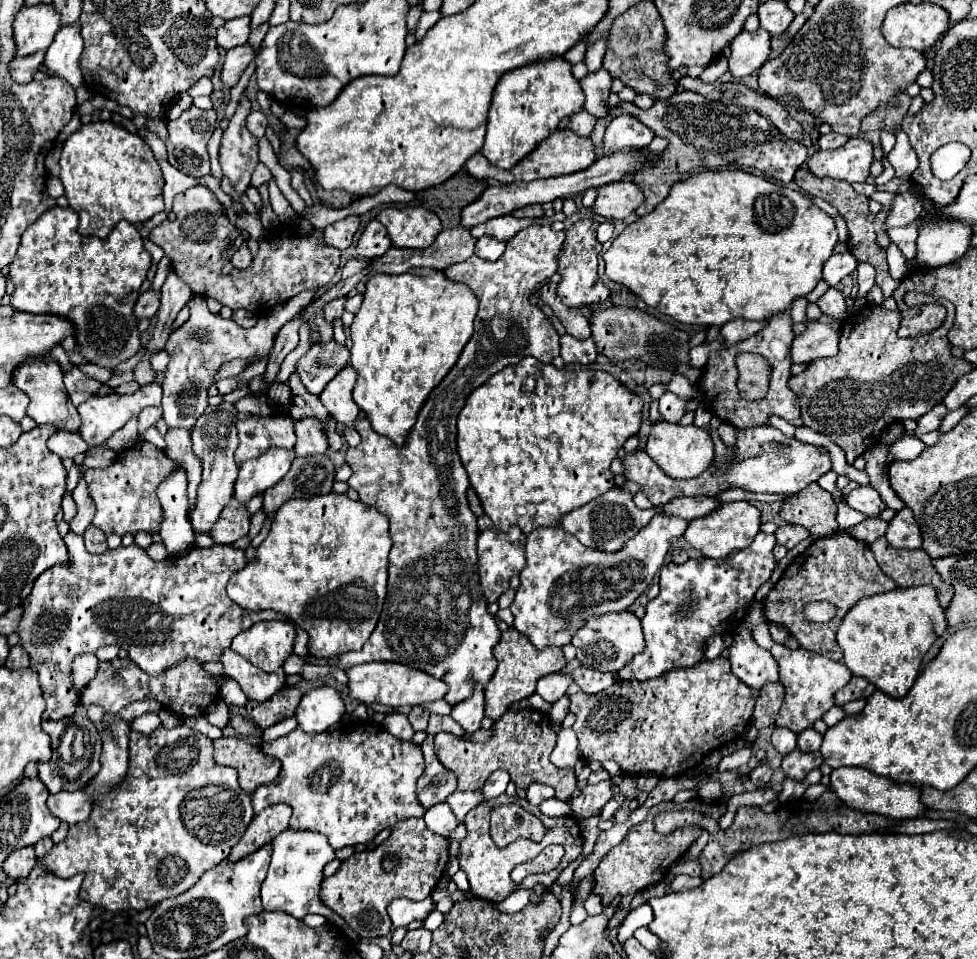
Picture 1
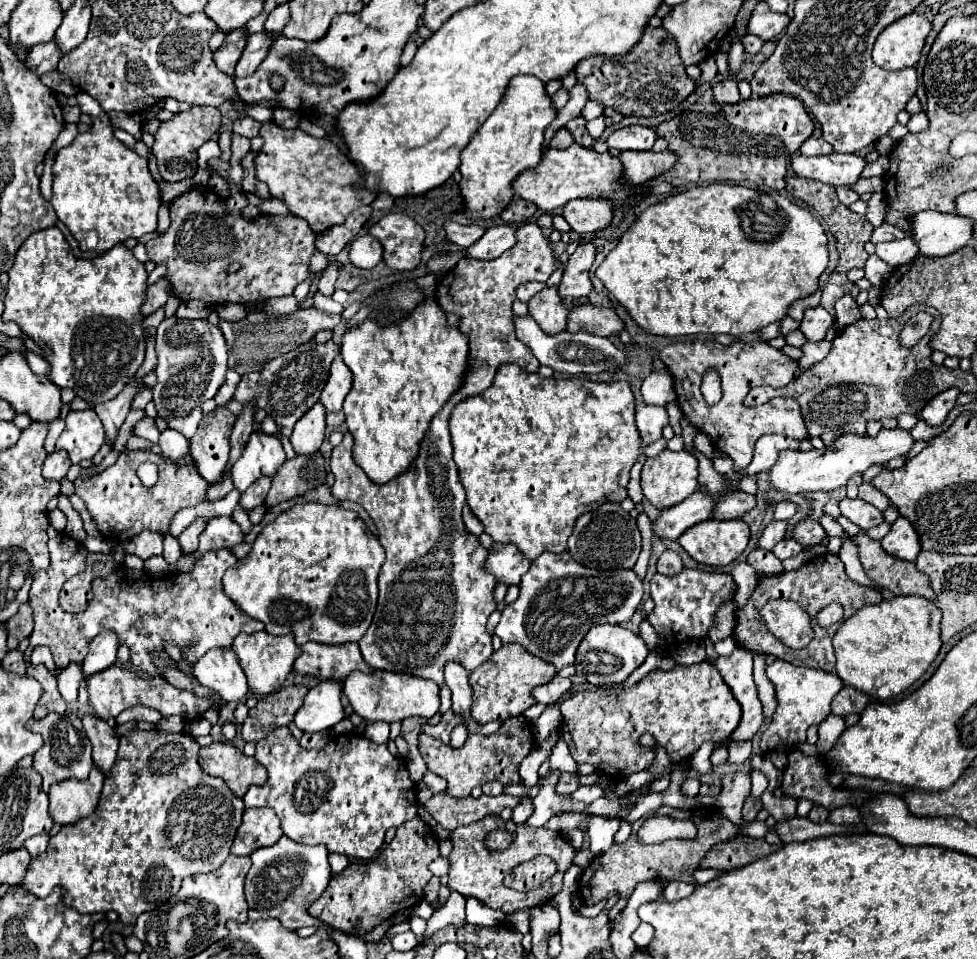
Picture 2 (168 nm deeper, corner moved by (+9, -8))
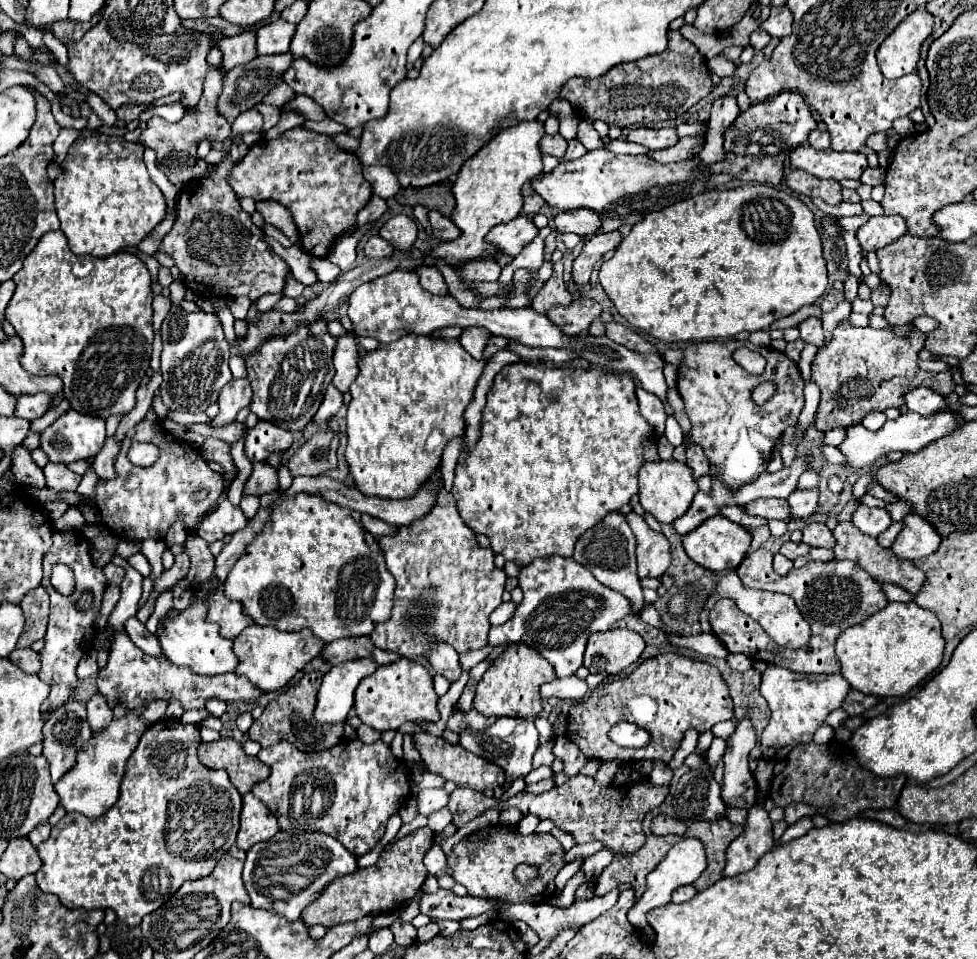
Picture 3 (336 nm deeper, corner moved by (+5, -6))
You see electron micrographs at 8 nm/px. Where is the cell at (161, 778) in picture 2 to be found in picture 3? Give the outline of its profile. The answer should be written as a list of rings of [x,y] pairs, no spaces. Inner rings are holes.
[[[164,718],[146,728],[136,752],[126,762],[118,802],[98,818],[66,814],[46,842],[38,846],[42,868],[36,872],[38,888],[56,894],[66,908],[112,908],[116,916],[138,926],[142,918],[160,908],[186,880],[208,876],[218,860],[234,846],[242,796],[234,788],[226,770],[210,770],[200,764],[196,748],[200,746],[200,728]]]

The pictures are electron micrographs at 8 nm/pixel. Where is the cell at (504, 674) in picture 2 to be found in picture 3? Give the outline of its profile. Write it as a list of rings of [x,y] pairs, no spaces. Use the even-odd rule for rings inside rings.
[[[508,644],[508,648],[490,664],[486,674],[476,686],[474,696],[474,708],[490,718],[490,716],[538,716],[542,712],[542,698],[540,698],[540,686],[544,682],[552,682],[556,678],[552,664],[542,658],[534,648],[526,644]]]

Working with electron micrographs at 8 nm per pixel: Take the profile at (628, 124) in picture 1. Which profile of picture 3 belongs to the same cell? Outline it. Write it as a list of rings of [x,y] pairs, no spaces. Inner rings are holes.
[[[634,128],[630,130],[628,142],[636,142],[646,146],[648,150],[662,150],[662,148],[670,148],[678,142],[674,128],[662,128],[662,130],[650,130],[650,128]]]

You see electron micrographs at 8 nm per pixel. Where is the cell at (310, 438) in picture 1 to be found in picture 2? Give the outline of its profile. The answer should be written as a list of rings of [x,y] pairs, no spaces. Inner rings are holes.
[[[318,402],[294,426],[290,442],[296,450],[296,454],[318,452],[320,444],[324,440],[324,432],[326,432],[326,410]]]

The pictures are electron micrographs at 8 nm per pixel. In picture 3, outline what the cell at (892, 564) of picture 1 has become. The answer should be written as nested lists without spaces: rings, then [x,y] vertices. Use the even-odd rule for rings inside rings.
[[[840,522],[840,524],[834,528],[834,538],[836,538],[836,546],[834,546],[836,560],[850,560],[850,562],[858,564],[858,566],[864,568],[876,582],[898,584],[898,586],[902,586],[906,592],[910,592],[912,596],[916,596],[916,594],[920,592],[920,588],[924,586],[926,574],[924,574],[920,568],[916,568],[914,562],[896,558],[888,548],[882,548],[876,538],[862,534],[852,522]]]

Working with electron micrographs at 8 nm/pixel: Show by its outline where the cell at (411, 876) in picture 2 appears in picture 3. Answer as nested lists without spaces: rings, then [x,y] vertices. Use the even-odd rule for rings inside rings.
[[[428,826],[418,828],[410,832],[406,838],[386,848],[374,866],[336,878],[332,884],[328,884],[328,888],[324,888],[322,896],[304,910],[304,916],[302,916],[304,924],[306,926],[322,924],[330,928],[336,924],[344,924],[344,922],[334,922],[334,920],[352,922],[372,912],[396,912],[404,908],[416,896],[416,892],[422,888],[428,876],[428,870],[422,860],[432,844],[434,844],[434,832]]]

